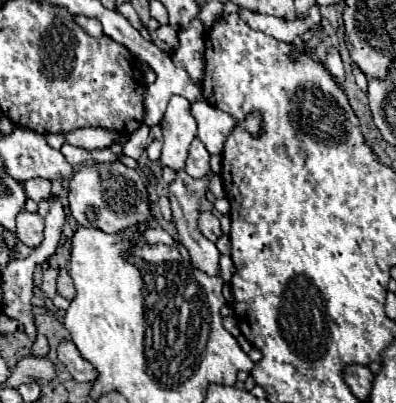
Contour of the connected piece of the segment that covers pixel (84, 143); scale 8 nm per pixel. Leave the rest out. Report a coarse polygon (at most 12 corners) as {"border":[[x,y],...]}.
{"border":[[76,129],[66,143],[88,151],[106,149],[116,139],[106,129]]}

